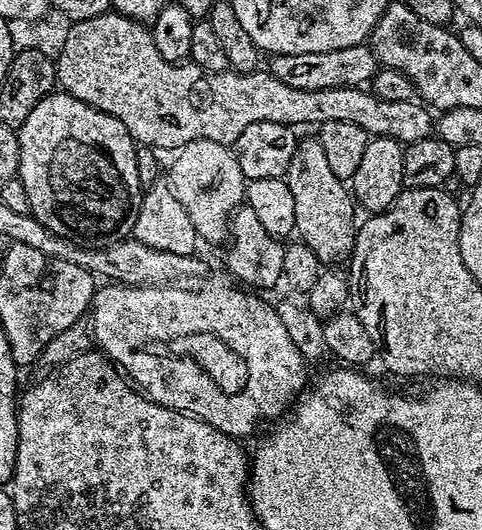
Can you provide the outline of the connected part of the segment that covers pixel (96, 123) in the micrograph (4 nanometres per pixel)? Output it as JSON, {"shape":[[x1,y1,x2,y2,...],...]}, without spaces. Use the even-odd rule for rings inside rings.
{"shape":[[53,91,34,107,34,111,30,111,26,123,19,127,18,136,18,176,30,198,30,213,42,223,42,227,54,231,54,235,62,239,70,239,75,245,87,245,90,249,101,249,132,237,142,196,136,162,138,146,130,131,126,131,114,115,106,115,82,103,82,99,74,99,69,93]]}

